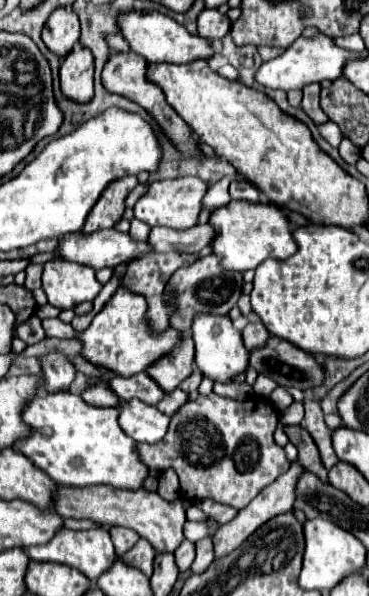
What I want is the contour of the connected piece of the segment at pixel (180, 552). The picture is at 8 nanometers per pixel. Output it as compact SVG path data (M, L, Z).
M185 541L185 543L181 543L181 547L177 547L177 551L173 555L175 555L175 563L177 563L179 571L189 571L189 567L195 559L195 545L191 541Z

